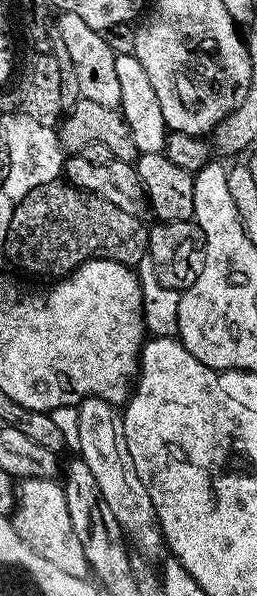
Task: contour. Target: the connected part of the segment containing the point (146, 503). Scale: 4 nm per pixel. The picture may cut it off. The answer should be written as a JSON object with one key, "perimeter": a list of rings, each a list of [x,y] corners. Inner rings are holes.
{"perimeter":[[[95,396],[85,397],[77,405],[77,410],[80,442],[76,452],[88,470],[92,470],[100,486],[100,494],[104,494],[104,502],[108,502],[108,507],[112,509],[112,518],[116,518],[127,541],[141,555],[147,558],[161,557],[161,552],[164,552],[162,527],[158,524],[156,506],[152,506],[152,498],[148,498],[148,490],[144,482],[140,482],[140,474],[136,474],[136,466],[132,462],[132,453],[128,451],[122,412],[115,405],[104,402],[104,398]]]}

